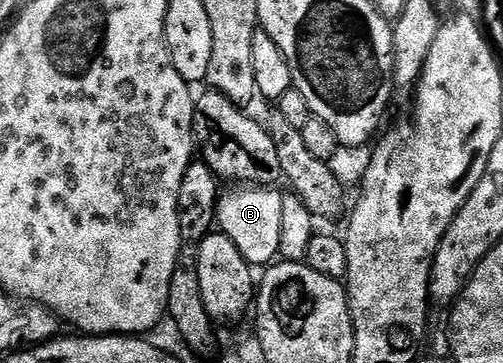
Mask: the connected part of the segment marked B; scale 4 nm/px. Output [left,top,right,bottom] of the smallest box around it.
[217,185,284,268]

